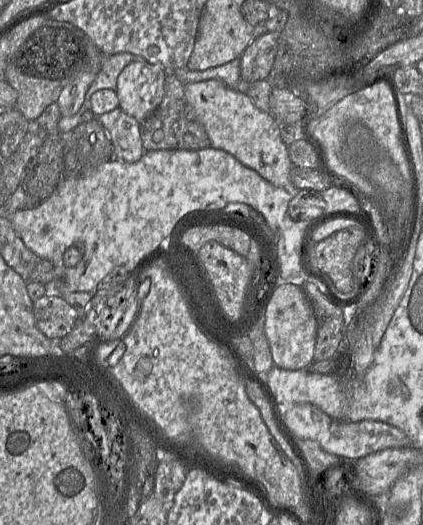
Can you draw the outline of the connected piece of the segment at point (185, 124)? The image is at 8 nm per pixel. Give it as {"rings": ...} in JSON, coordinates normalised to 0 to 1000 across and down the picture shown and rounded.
{"rings":[[[395,141],[390,179],[376,204],[331,230],[331,257],[345,288],[392,284],[468,286],[496,278],[494,259],[478,236],[454,225],[437,187],[437,164],[409,143]]]}

